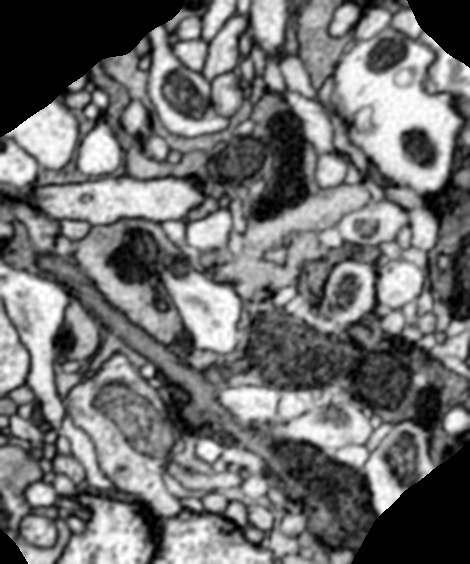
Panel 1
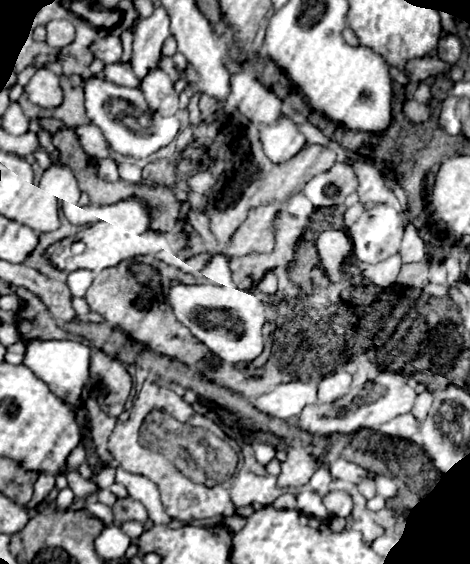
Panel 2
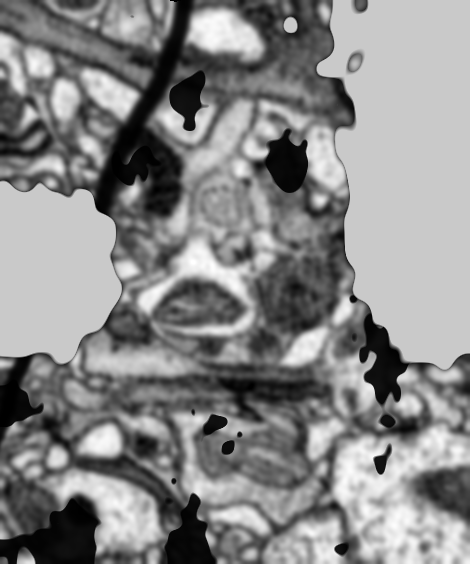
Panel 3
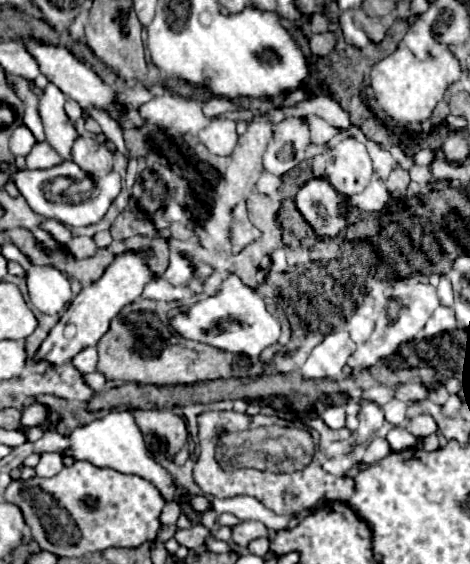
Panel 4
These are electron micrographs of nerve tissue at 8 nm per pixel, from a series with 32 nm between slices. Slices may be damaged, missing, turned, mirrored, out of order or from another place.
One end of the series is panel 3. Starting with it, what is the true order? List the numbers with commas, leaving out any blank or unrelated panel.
3, 2, 4, 1

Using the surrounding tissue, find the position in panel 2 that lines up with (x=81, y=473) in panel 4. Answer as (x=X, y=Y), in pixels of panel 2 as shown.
(x=18, y=376)

